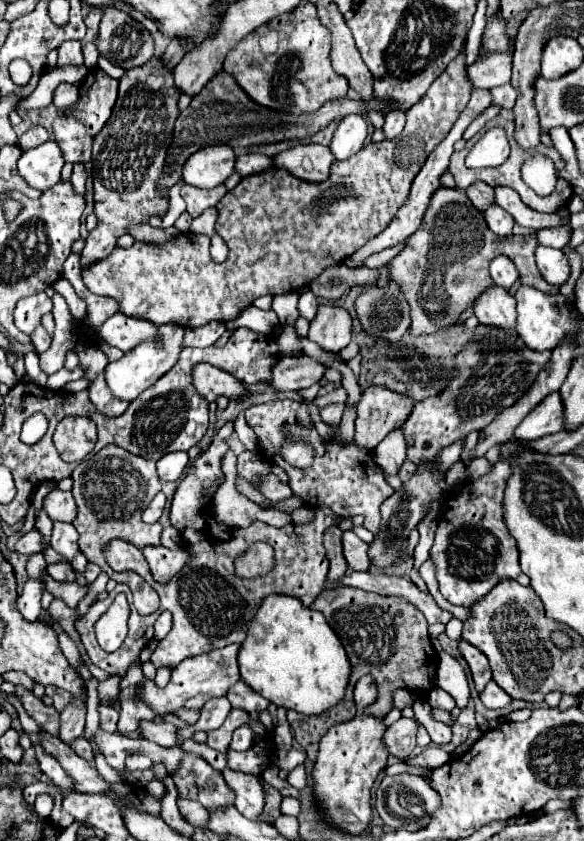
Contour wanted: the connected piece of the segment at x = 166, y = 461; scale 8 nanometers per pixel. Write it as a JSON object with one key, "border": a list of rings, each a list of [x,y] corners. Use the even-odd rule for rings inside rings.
{"border":[[[171,453],[171,455],[163,455],[159,461],[157,461],[157,473],[161,477],[161,481],[177,481],[185,467],[189,463],[189,457],[187,453]]]}

